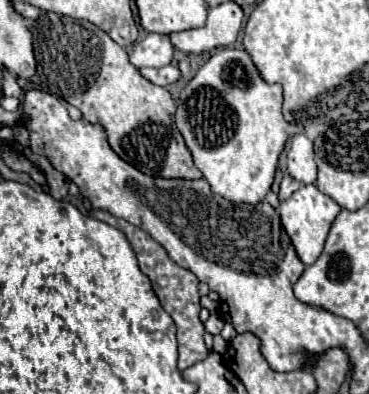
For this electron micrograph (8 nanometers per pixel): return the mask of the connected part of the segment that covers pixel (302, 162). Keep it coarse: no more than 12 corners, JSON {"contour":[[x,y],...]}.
{"contour":[[297,134],[287,150],[289,174],[305,184],[317,180],[313,142]]}

